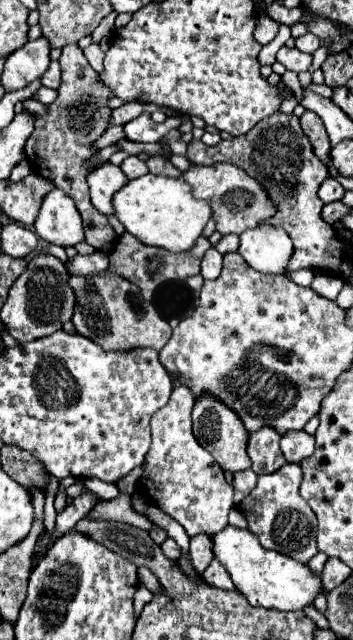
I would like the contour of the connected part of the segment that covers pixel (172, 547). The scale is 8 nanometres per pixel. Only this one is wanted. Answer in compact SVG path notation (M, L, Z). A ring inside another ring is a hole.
M166 539L162 545L162 551L164 551L164 555L168 557L168 559L172 559L172 561L178 561L180 557L182 557L182 551L180 551L180 547L178 547L178 543L174 541L174 539Z

